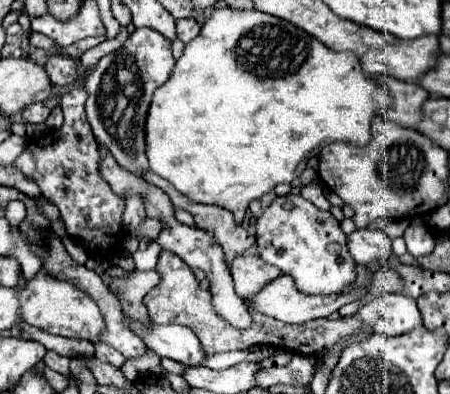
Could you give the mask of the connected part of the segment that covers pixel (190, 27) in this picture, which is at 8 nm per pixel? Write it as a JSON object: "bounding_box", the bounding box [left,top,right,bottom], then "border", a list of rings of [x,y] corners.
{"bounding_box":[177,19,199,43],"border":[[[189,19],[177,21],[177,39],[181,39],[183,43],[189,43],[197,35],[199,35],[199,23],[197,21],[189,21]]]}

